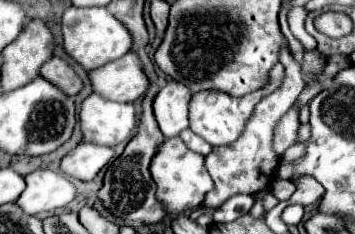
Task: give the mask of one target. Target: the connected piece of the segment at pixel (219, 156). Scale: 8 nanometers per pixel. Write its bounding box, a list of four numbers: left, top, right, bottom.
[204,48,304,208]

